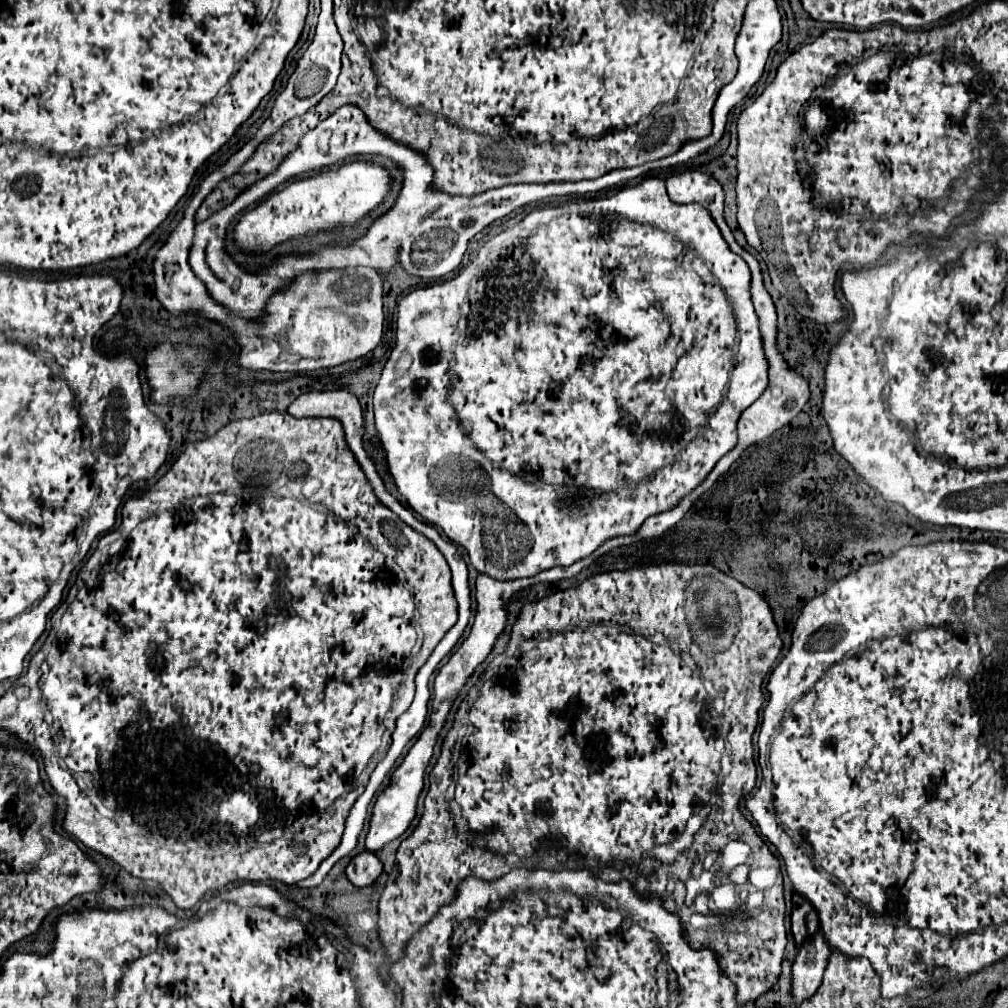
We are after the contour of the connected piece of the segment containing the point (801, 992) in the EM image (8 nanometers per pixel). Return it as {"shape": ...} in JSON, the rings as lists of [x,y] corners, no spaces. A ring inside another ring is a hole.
{"shape":[[[815,934],[815,938],[799,948],[791,972],[791,994],[797,1006],[801,1006],[803,1000],[809,1000],[821,986],[829,954],[831,950],[821,934]]]}

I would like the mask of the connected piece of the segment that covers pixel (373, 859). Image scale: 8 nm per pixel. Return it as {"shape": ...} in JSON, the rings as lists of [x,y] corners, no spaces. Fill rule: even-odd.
{"shape":[[[361,852],[349,862],[347,878],[351,880],[353,886],[365,888],[365,886],[371,886],[379,878],[381,870],[383,870],[383,864],[373,852]]]}

